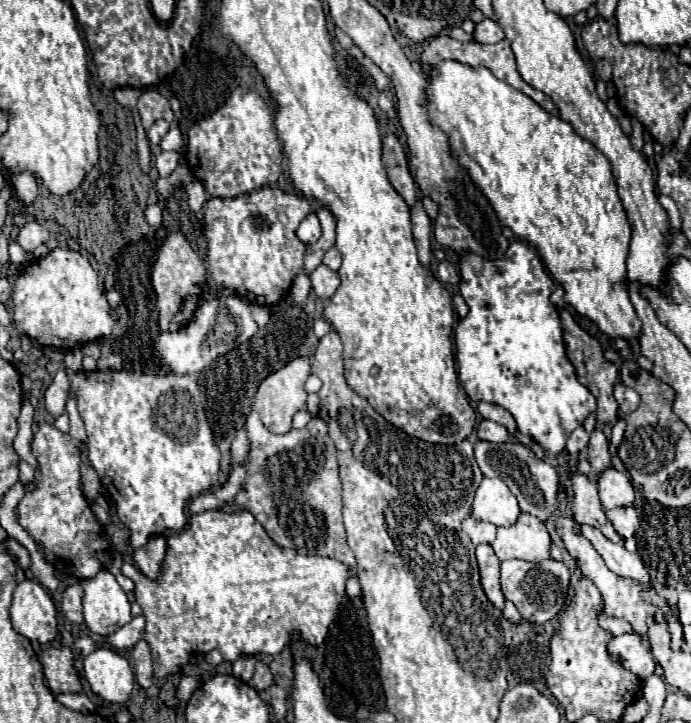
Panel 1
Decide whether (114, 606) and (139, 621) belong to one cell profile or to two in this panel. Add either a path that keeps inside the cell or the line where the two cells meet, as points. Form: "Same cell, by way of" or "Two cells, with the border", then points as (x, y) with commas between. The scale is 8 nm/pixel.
Two cells, with the border (106, 638), (109, 635), (112, 635), (113, 633), (119, 631), (119, 629), (127, 625), (127, 623), (130, 623), (133, 620), (134, 616)

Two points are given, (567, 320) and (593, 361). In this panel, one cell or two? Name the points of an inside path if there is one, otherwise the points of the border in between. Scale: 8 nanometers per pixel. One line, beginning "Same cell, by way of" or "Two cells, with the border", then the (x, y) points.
Same cell, by way of (587, 343)

